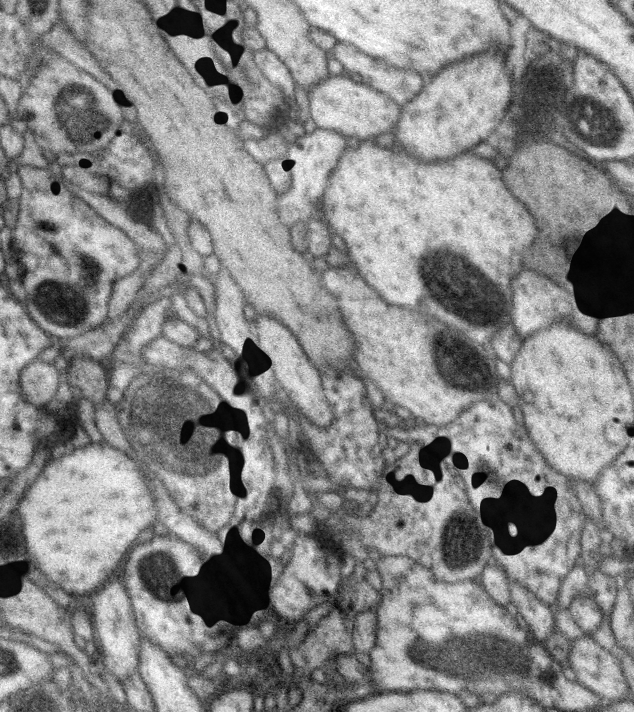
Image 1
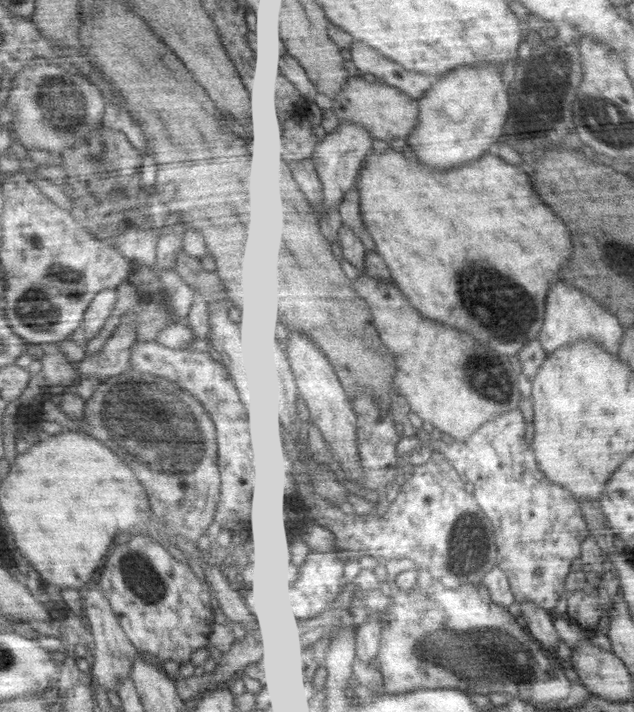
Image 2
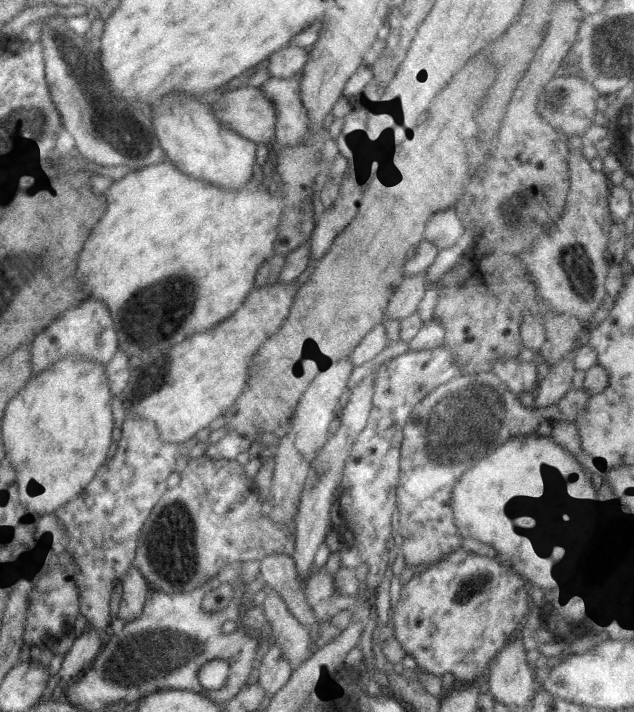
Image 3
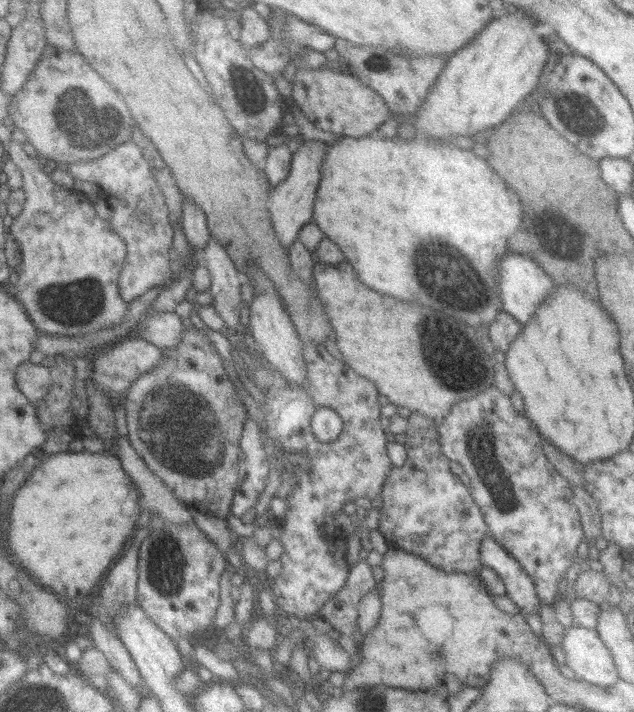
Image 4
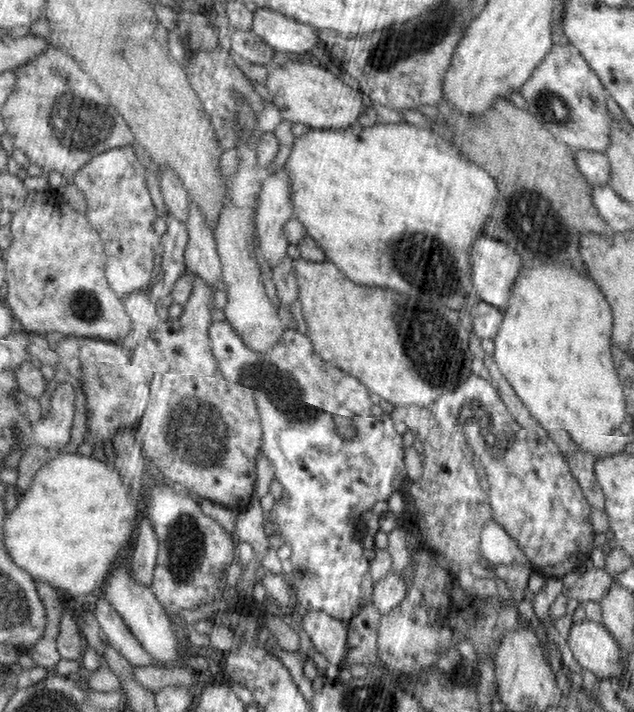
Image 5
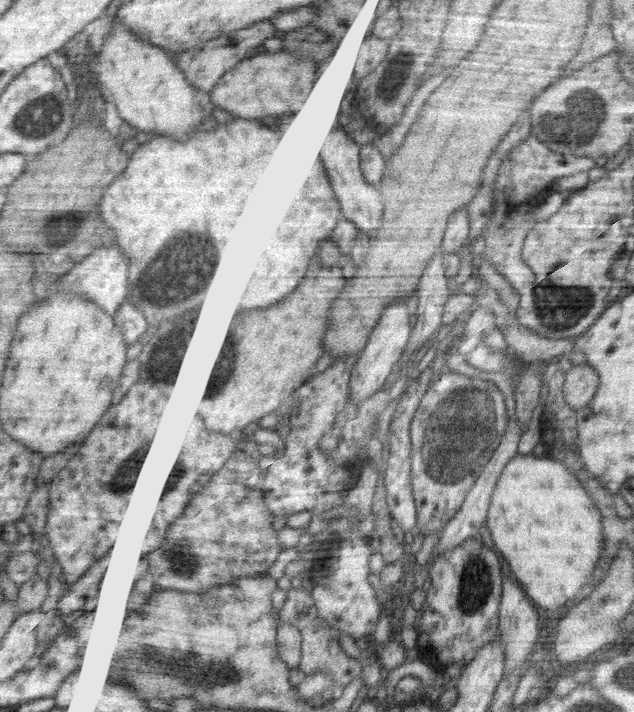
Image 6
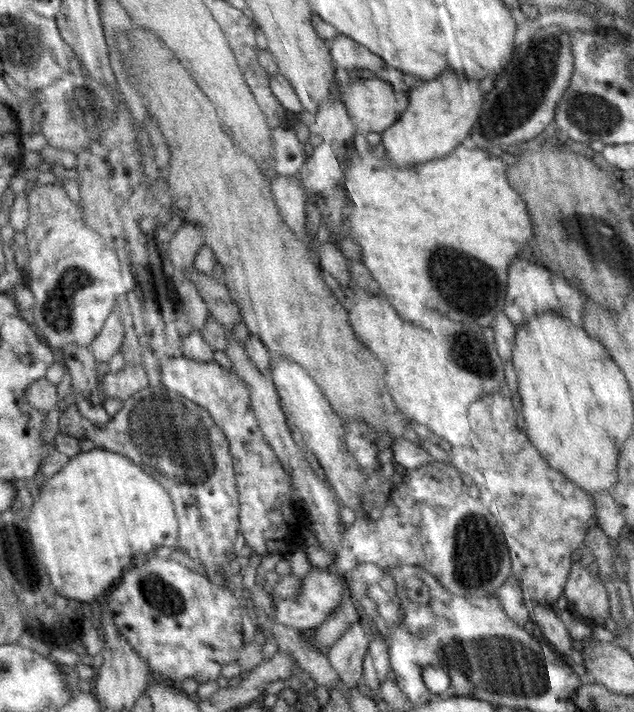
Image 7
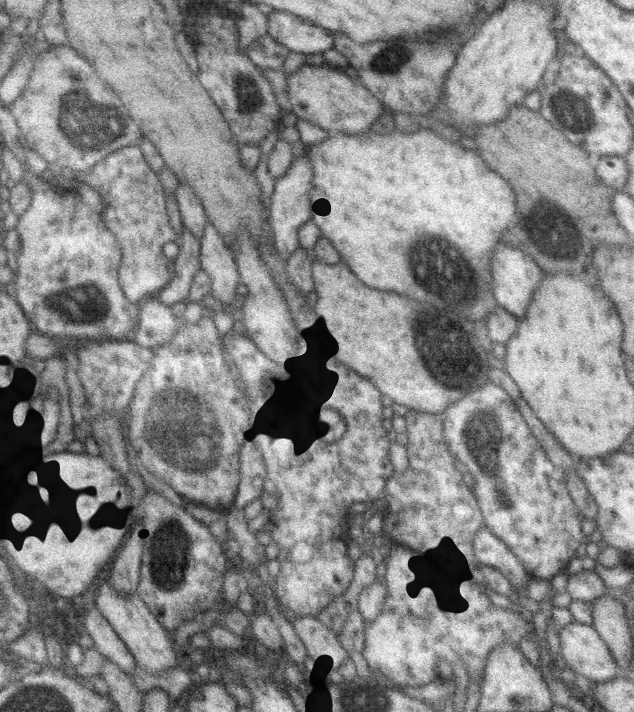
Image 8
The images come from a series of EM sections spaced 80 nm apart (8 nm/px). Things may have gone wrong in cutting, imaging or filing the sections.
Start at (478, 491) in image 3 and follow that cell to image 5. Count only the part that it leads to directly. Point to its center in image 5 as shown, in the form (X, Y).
(77, 519)

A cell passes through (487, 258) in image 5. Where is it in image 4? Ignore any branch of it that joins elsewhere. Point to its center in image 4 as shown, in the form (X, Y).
(523, 286)

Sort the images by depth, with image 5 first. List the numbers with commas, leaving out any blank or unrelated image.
5, 8, 4, 6, 1, 2, 7, 3

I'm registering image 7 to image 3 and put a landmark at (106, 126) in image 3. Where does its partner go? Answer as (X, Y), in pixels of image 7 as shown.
(515, 114)

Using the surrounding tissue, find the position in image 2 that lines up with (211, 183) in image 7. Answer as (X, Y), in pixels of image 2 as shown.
(204, 172)

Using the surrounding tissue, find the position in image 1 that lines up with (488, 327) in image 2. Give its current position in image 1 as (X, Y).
(459, 319)

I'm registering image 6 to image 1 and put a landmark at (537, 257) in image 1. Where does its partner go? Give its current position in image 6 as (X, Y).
(93, 242)

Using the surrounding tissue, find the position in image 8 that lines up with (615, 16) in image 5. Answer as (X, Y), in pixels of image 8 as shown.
(627, 18)

